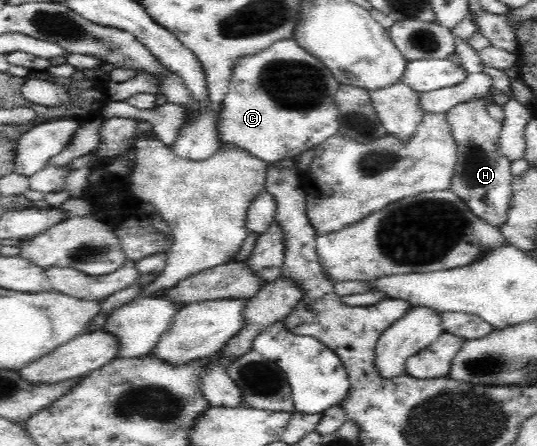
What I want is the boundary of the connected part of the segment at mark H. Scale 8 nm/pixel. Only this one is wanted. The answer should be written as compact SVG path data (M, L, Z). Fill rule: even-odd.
M483 99L468 102L449 110L449 120L453 124L453 137L457 142L457 157L448 190L463 202L470 212L492 229L501 231L503 225L511 221L511 209L513 209L513 174L510 172L511 162L505 157L501 149L501 131L503 124L493 120L485 110Z

